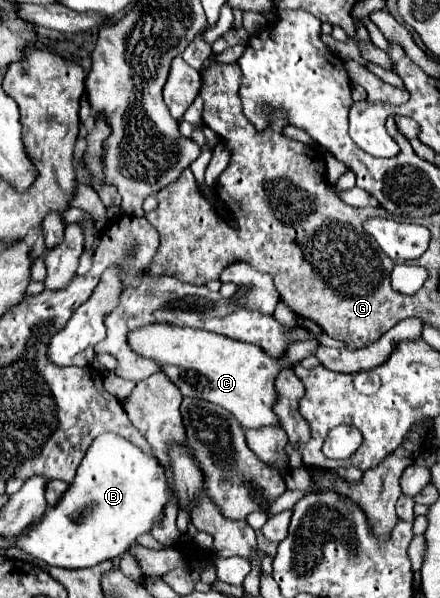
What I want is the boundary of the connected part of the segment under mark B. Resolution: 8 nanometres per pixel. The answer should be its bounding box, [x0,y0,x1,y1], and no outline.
[17,434,167,568]

